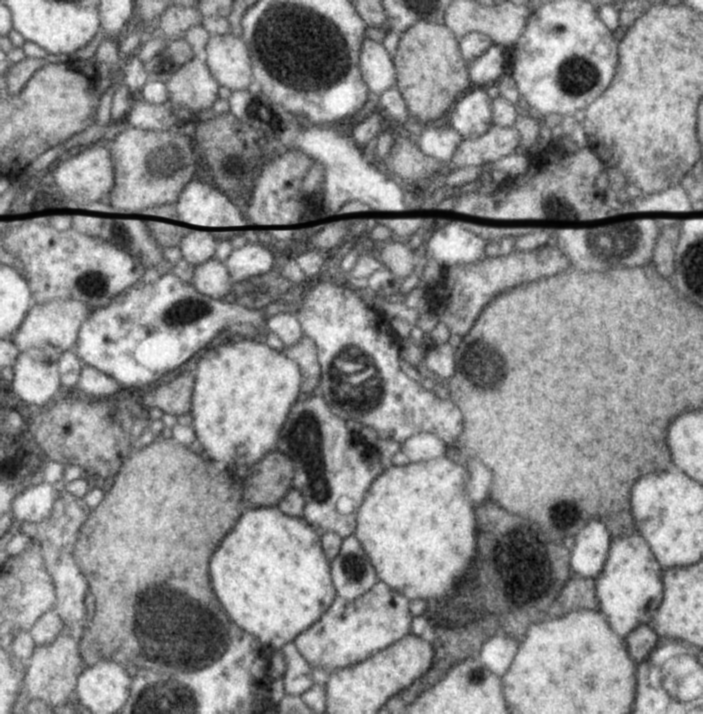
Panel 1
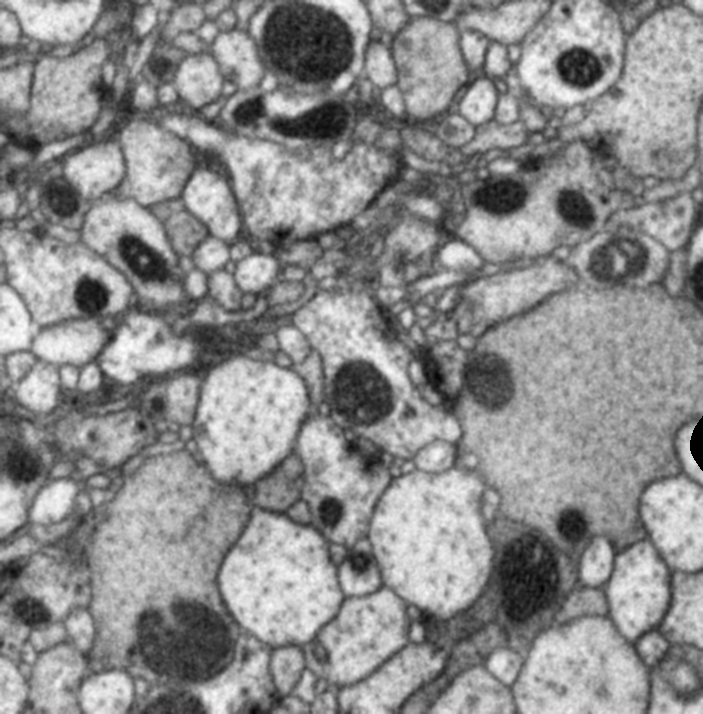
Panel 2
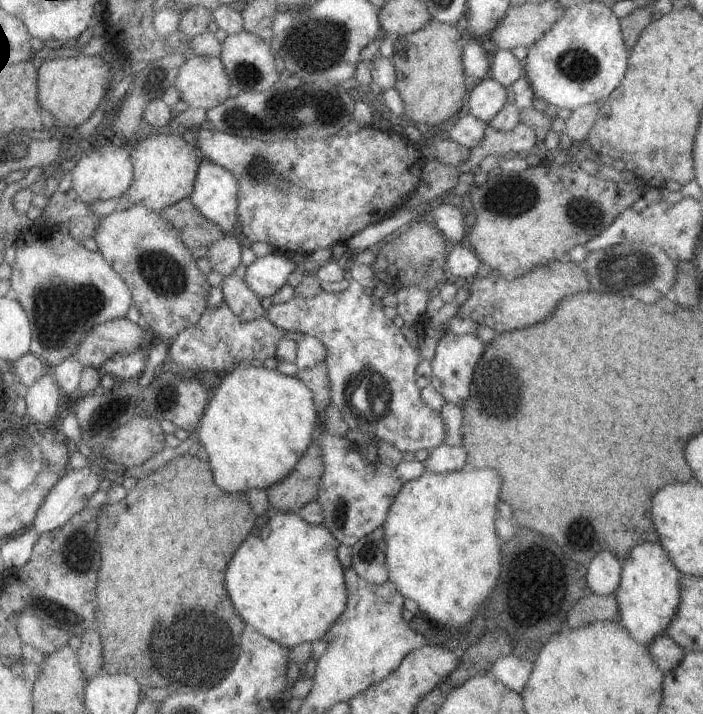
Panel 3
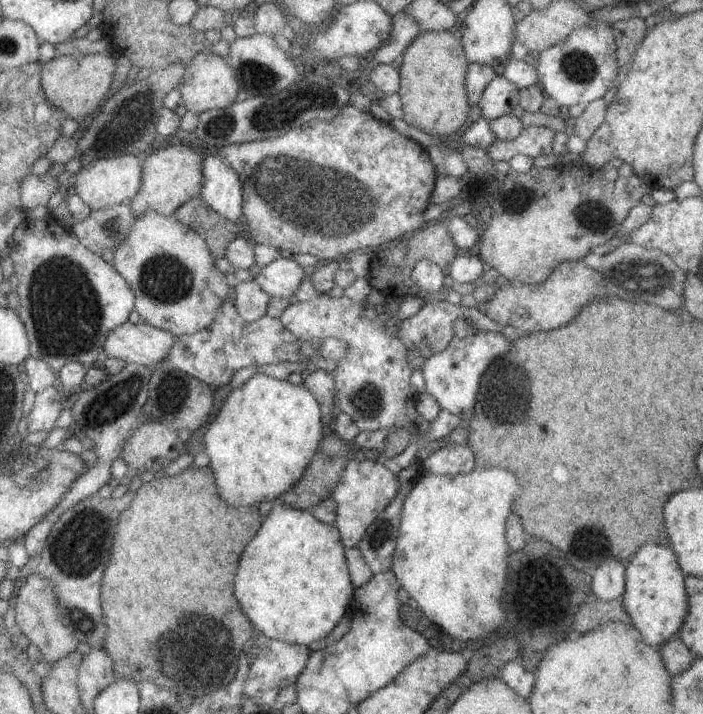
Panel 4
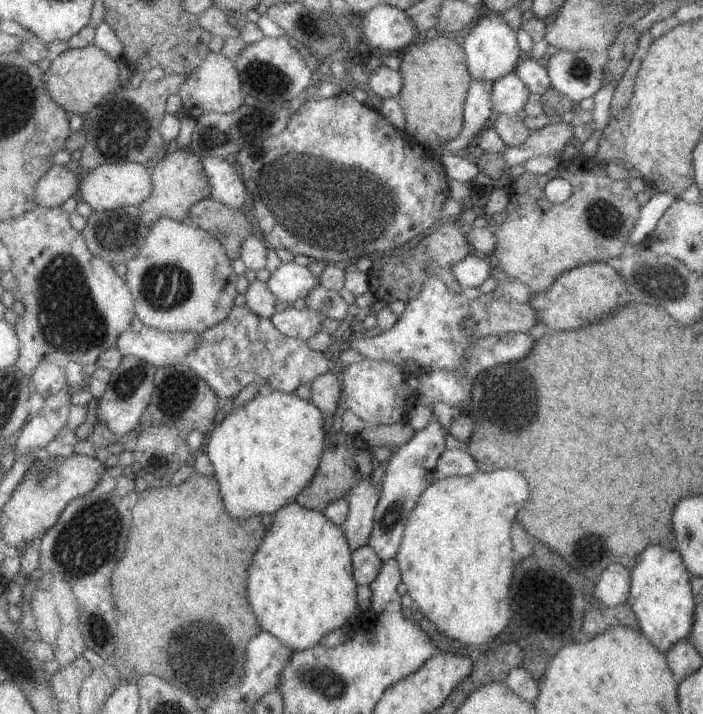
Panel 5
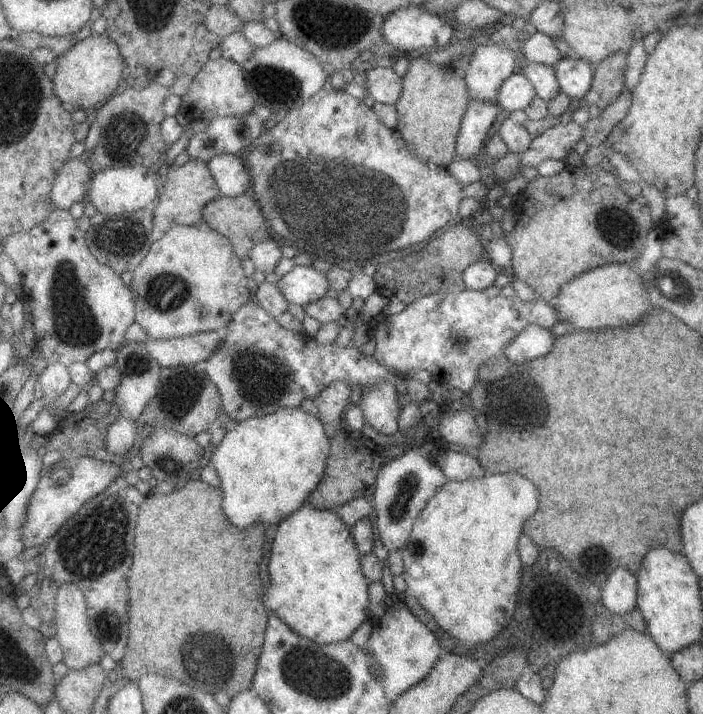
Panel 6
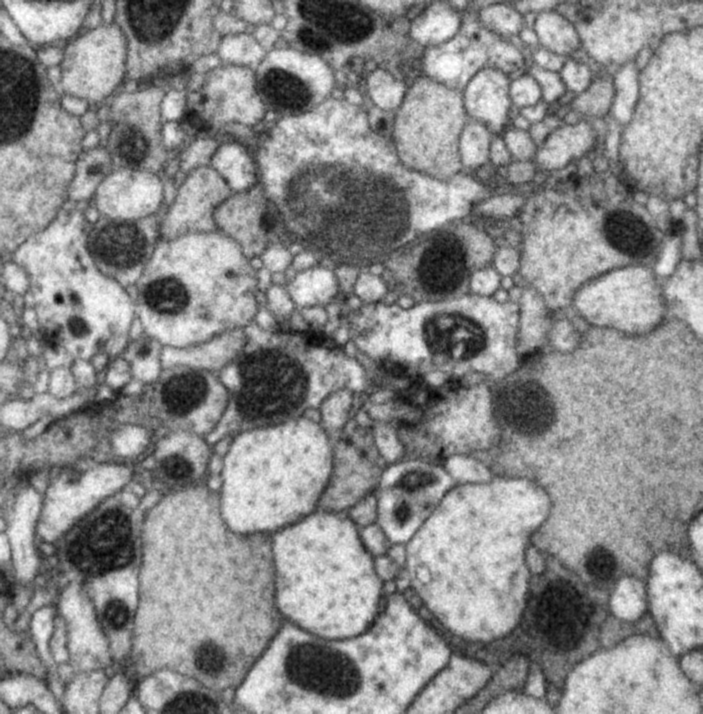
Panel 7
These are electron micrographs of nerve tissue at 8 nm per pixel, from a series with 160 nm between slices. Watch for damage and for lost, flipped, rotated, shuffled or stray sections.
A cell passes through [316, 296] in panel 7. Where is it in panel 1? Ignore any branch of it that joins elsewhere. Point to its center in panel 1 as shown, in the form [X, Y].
[248, 261]

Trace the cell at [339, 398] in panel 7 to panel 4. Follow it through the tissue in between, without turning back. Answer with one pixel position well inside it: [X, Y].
[320, 383]

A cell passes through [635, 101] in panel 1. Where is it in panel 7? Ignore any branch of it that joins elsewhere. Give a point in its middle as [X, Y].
[697, 76]

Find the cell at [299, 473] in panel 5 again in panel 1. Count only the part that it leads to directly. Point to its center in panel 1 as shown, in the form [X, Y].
[241, 392]

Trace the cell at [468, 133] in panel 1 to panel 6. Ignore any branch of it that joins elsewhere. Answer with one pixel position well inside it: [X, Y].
[517, 93]

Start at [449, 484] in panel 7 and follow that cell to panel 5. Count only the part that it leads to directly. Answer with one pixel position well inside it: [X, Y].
[413, 468]

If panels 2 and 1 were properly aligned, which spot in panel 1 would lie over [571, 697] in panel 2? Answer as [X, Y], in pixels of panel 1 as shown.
[571, 695]

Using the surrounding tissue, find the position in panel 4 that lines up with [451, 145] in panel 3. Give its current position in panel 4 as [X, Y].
[451, 145]

